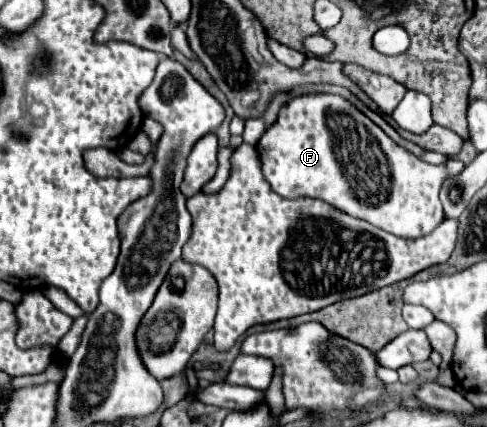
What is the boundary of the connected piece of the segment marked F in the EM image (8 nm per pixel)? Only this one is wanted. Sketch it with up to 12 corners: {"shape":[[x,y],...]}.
{"shape":[[289,101],[257,151],[281,197],[405,239],[441,183],[349,101]]}

